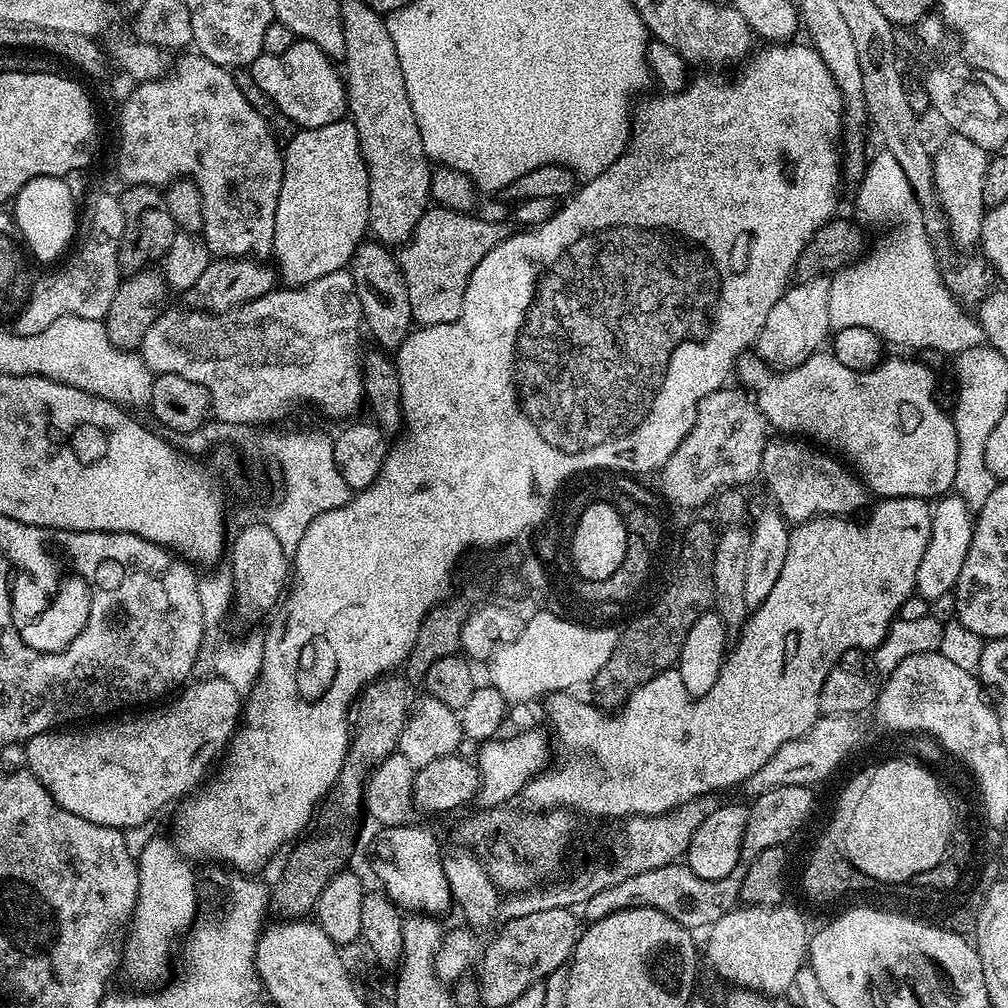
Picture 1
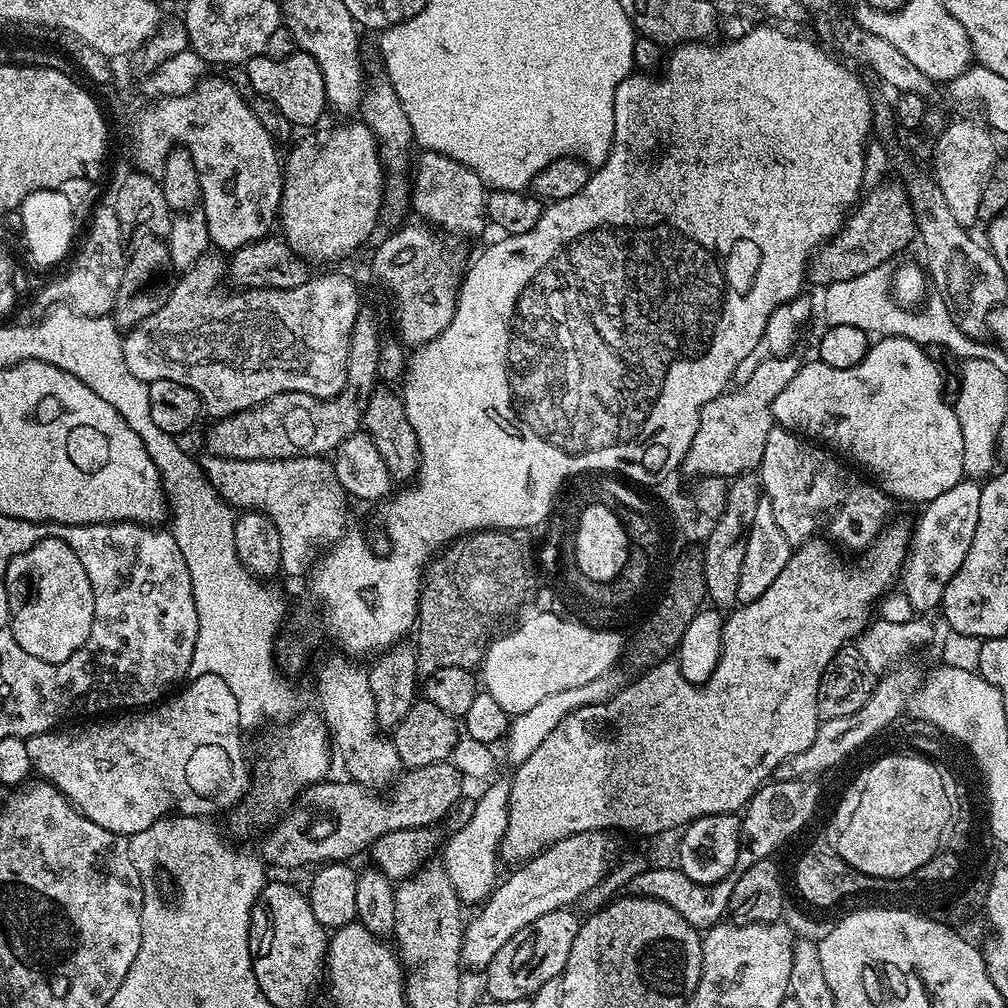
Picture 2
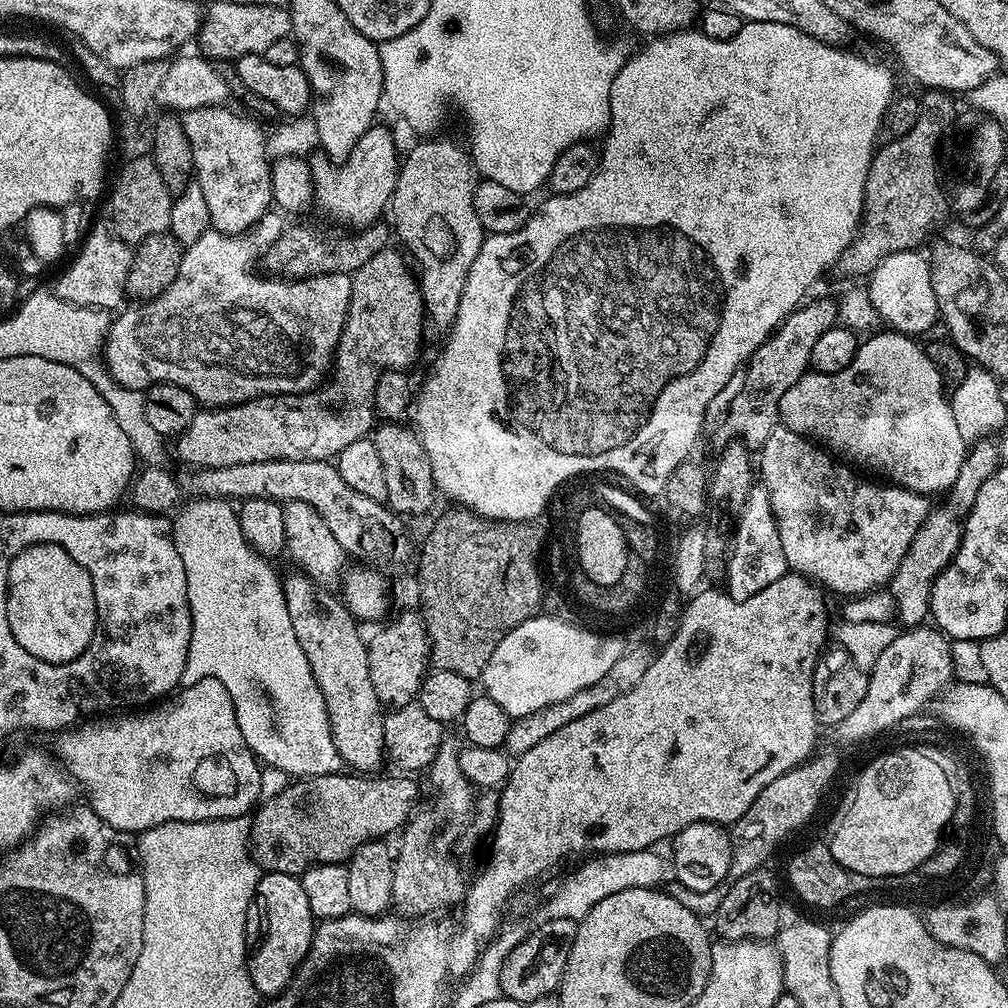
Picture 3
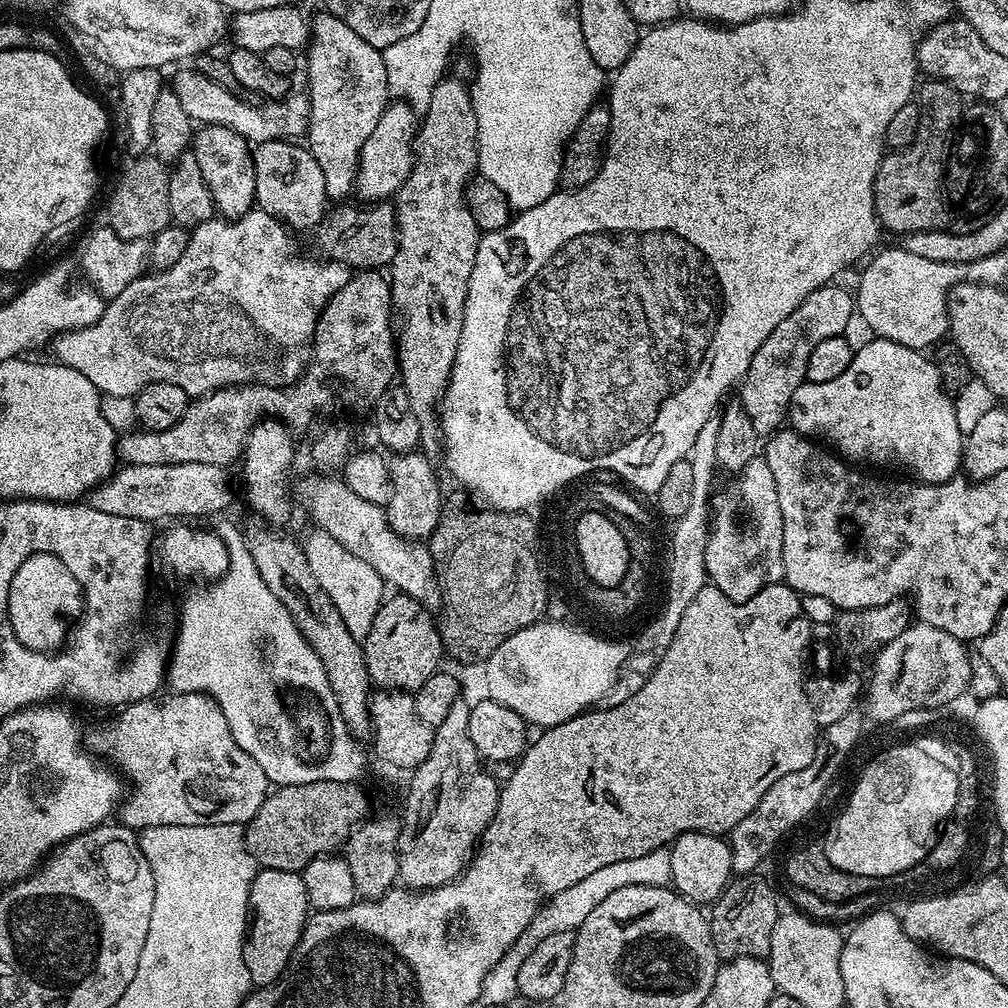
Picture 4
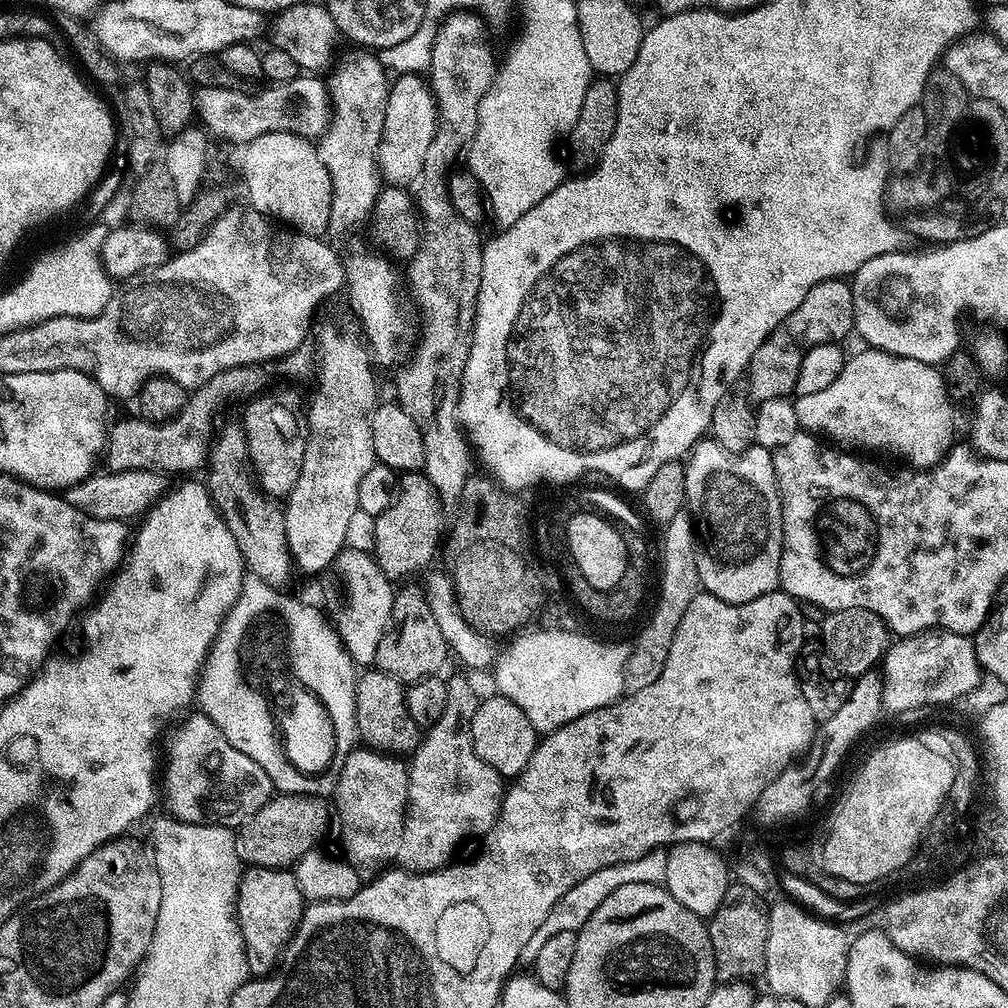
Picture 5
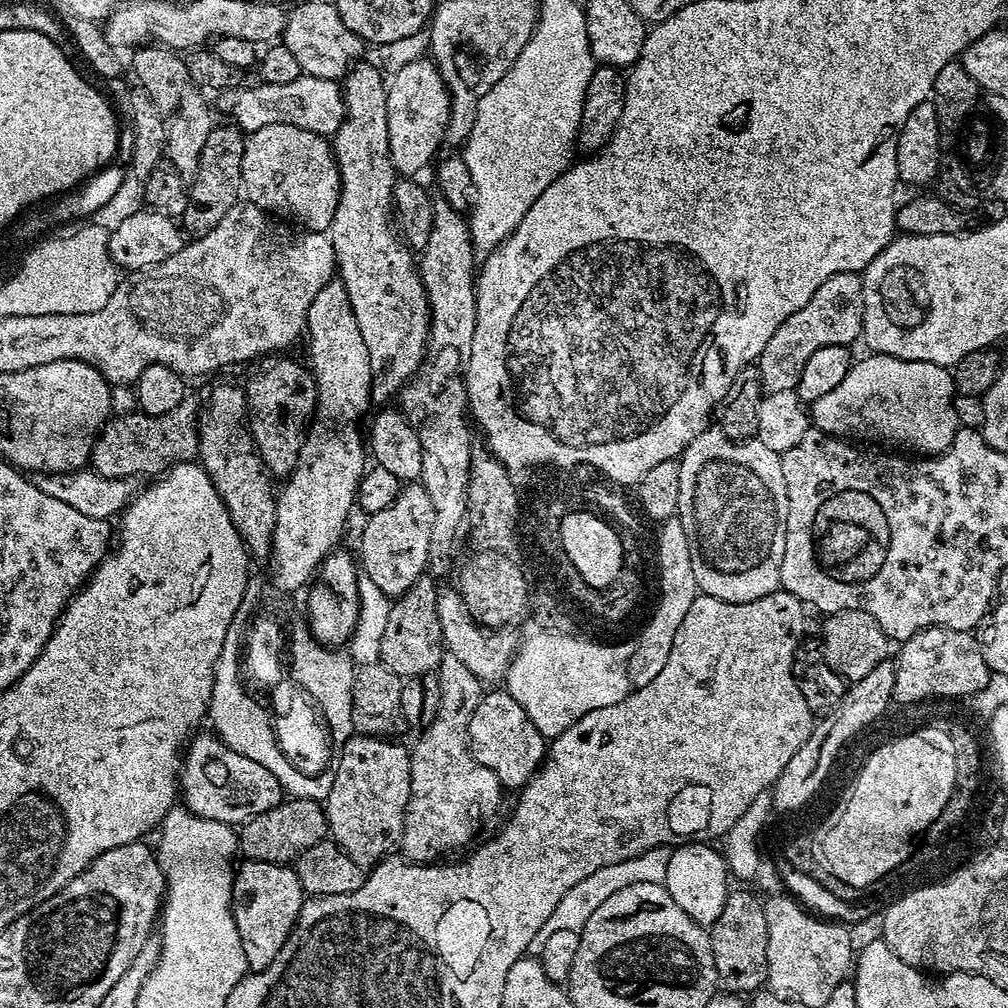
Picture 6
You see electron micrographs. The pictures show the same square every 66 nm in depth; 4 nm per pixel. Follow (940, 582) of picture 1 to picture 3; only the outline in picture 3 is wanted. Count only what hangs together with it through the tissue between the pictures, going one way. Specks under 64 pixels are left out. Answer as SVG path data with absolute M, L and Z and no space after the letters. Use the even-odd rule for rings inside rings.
M985 438L976 441L971 445L970 451L965 455L962 462L962 470L958 470L958 478L954 482L954 486L947 493L945 502L941 508L936 508L932 513L923 517L920 528L914 534L911 546L908 552L902 558L902 562L898 566L894 577L894 595L896 597L896 614L895 619L904 623L905 629L914 628L923 625L929 619L932 611L932 584L938 578L938 574L946 567L956 556L956 551L960 548L960 543L964 537L964 521L970 509L974 506L974 502L978 498L978 490L982 490L982 482L986 482L986 478L990 478L1001 467L1000 452L991 444L992 440Z

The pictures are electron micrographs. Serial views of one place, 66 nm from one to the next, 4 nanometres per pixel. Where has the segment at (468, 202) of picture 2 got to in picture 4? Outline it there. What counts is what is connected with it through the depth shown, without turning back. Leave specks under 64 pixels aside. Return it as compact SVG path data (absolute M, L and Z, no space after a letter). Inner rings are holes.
M452 75L441 78L430 94L428 111L423 113L414 141L412 169L394 197L400 245L390 265L390 283L395 311L404 315L405 324L405 328L398 332L398 380L410 398L410 410L414 418L418 418L420 423L419 447L428 454L439 453L442 448L438 405L444 399L454 358L458 354L470 274L474 271L474 258L478 254L482 235L474 222L474 214L470 214L464 201L464 187L478 168L478 118L470 99L469 85Z

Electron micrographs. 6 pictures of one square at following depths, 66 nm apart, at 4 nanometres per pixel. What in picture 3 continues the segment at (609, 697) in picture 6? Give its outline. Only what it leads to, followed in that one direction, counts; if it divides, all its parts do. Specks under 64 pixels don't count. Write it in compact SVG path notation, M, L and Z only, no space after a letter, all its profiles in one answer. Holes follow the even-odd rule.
M537 614L516 628L510 629L500 639L494 654L490 654L490 662L484 667L483 691L491 700L498 702L498 706L502 706L502 710L506 710L510 718L543 712L545 708L561 704L563 700L569 700L574 694L604 680L614 662L618 662L618 652L619 644L615 641L584 635L582 632L576 632L576 629L567 629L561 624L556 624L556 621L544 620Z

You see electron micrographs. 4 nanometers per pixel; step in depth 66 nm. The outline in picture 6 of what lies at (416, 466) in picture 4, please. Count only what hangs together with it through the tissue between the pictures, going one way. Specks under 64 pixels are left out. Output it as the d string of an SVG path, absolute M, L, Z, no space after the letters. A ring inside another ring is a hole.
M408 482L403 485L399 489L397 496L394 498L392 502L381 512L376 512L367 517L368 525L364 528L364 533L360 536L360 556L359 559L362 561L364 559L364 564L366 567L367 575L372 577L372 580L378 584L382 591L384 591L384 595L389 598L399 598L404 595L404 591L413 584L415 580L420 579L421 576L425 575L426 569L428 568L428 555L430 554L430 536L432 531L434 530L434 520L436 515L434 514L434 502L430 500L430 494L424 488L423 483L420 482Z

